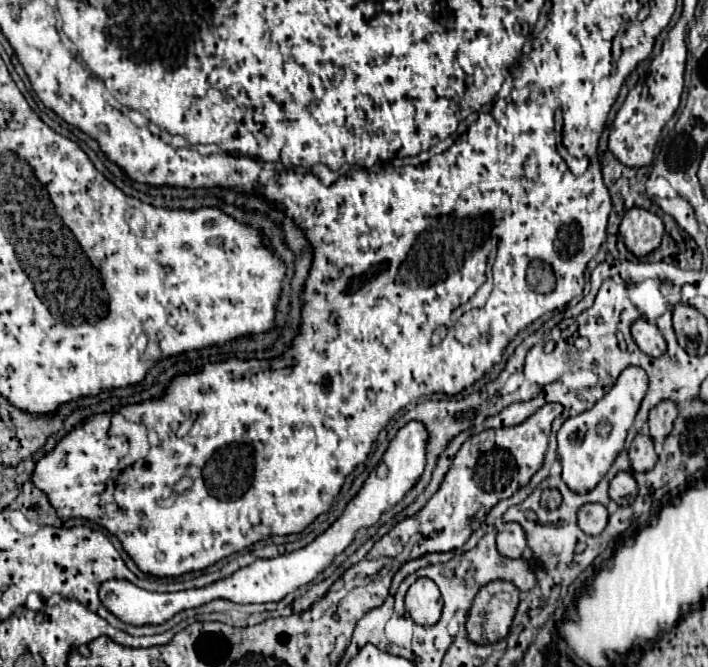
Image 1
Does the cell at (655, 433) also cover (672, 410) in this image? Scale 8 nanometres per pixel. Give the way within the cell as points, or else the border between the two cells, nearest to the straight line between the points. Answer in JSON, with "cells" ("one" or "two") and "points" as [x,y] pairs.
{"cells":"one","points":[[664,406]]}

